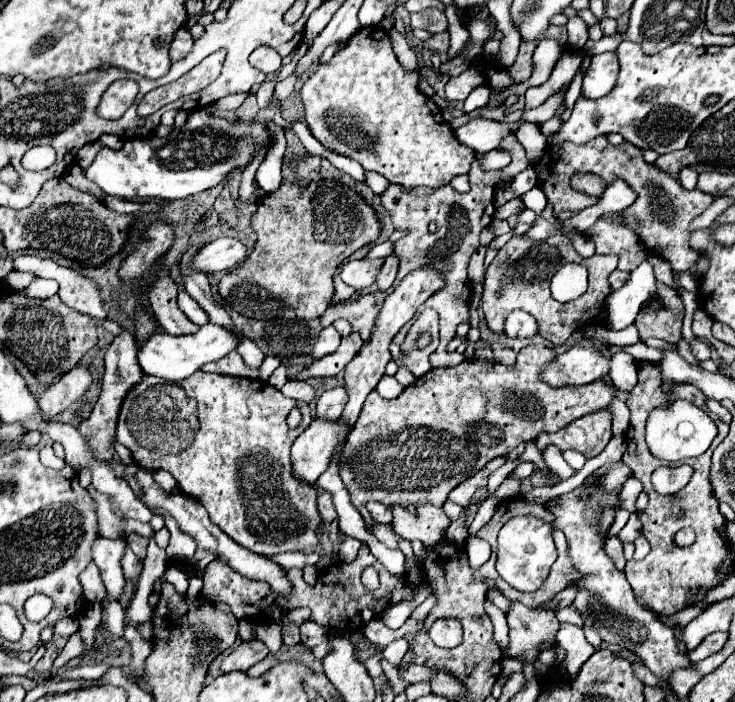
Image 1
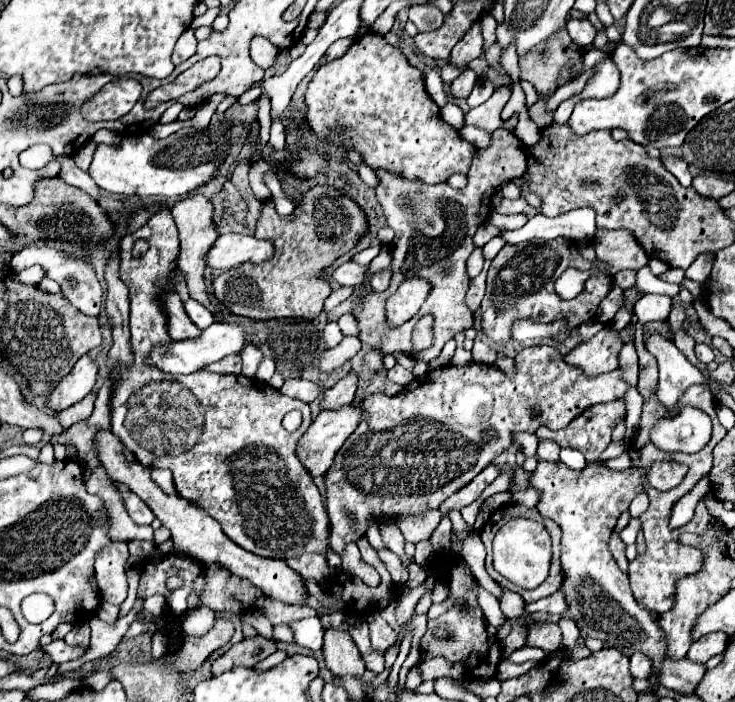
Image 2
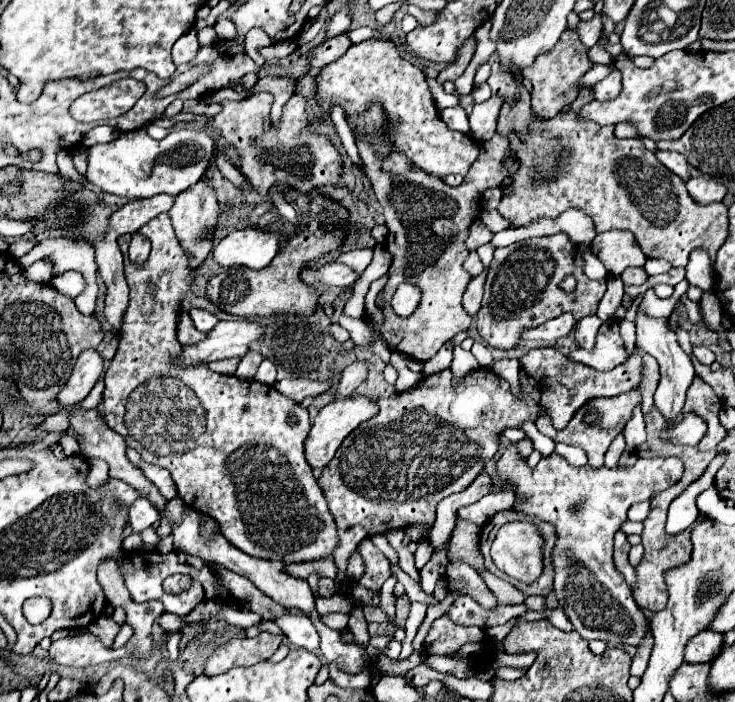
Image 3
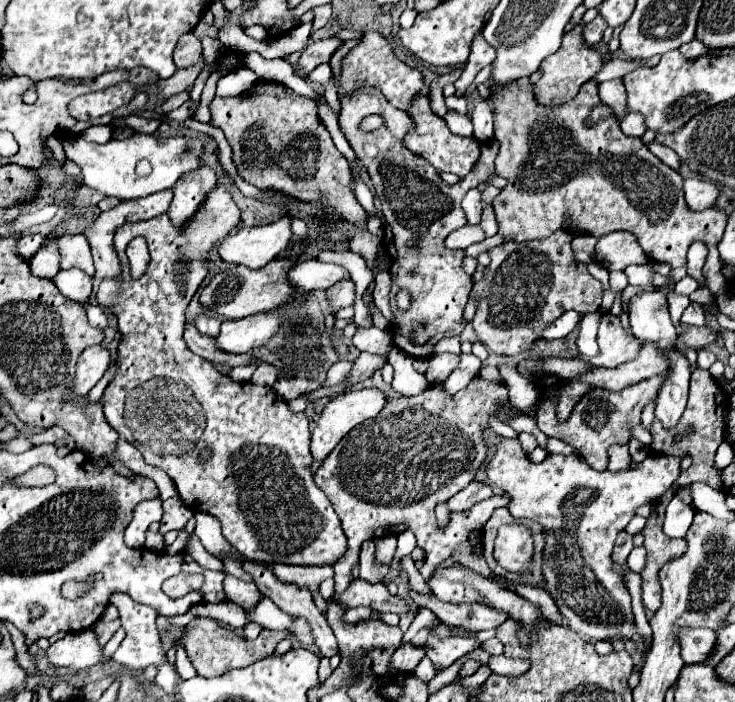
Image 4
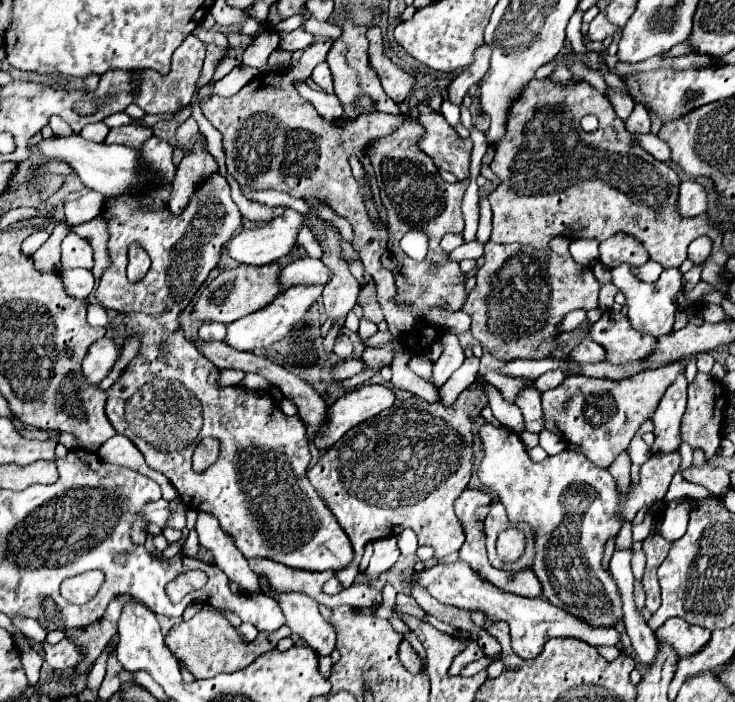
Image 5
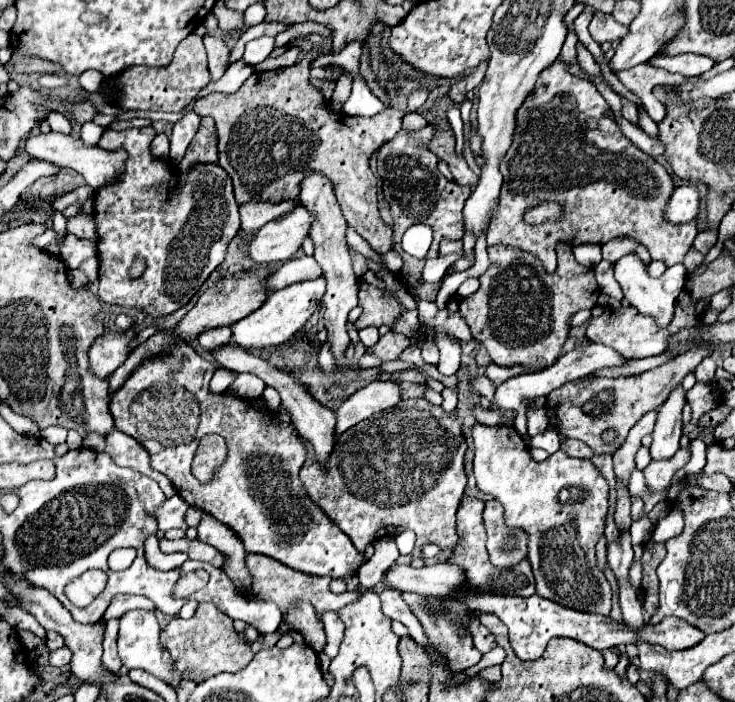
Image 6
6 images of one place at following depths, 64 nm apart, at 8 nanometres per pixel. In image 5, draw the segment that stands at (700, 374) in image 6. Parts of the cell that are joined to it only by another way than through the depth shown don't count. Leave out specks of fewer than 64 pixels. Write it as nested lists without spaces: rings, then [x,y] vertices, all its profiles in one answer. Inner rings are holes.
[[[701,352],[696,355],[697,369],[702,374],[710,374],[712,372],[712,364],[715,363],[714,358],[710,356],[709,352]]]

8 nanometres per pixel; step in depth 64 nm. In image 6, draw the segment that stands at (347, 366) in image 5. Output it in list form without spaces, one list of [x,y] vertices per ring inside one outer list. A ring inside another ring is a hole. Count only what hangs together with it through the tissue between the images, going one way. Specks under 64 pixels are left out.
[[[366,348],[366,354],[364,354],[363,357],[358,361],[357,365],[349,366],[349,368],[367,369],[376,366],[382,366],[382,364],[384,364],[384,362],[382,362],[378,356],[374,356],[370,348]]]

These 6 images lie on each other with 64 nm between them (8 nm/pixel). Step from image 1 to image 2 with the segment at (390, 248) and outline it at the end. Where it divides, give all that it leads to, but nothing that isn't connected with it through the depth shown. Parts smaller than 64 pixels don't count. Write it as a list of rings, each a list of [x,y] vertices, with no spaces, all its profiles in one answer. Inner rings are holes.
[[[376,244],[376,246],[370,246],[370,248],[366,248],[366,250],[358,252],[358,254],[354,254],[350,260],[352,260],[352,262],[356,260],[356,264],[366,266],[366,264],[370,264],[370,262],[372,262],[372,258],[374,258],[378,252],[380,252],[380,246]]]

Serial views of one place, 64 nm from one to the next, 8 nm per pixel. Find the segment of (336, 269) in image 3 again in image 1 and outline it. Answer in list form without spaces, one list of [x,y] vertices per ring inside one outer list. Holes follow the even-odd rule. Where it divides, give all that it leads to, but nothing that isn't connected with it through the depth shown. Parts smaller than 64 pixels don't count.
[[[350,260],[348,264],[344,264],[340,278],[348,286],[362,290],[374,282],[374,276],[378,274],[380,266],[382,266],[382,260]]]

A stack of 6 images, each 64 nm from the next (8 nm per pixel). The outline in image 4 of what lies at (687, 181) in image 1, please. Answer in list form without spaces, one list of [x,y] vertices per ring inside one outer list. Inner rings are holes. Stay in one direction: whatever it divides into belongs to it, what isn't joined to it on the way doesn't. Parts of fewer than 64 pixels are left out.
[[[652,140],[652,142],[648,144],[648,150],[650,150],[656,158],[660,158],[664,164],[668,164],[668,166],[670,166],[670,168],[674,168],[674,170],[678,170],[680,160],[678,160],[676,152],[672,152],[672,148],[668,148],[668,146],[664,146],[664,144],[660,144],[660,142]]]

